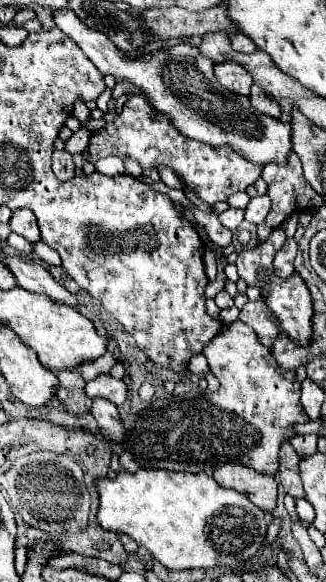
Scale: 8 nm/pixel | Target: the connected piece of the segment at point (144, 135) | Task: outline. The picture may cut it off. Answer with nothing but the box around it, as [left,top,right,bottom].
[86,95,262,205]

